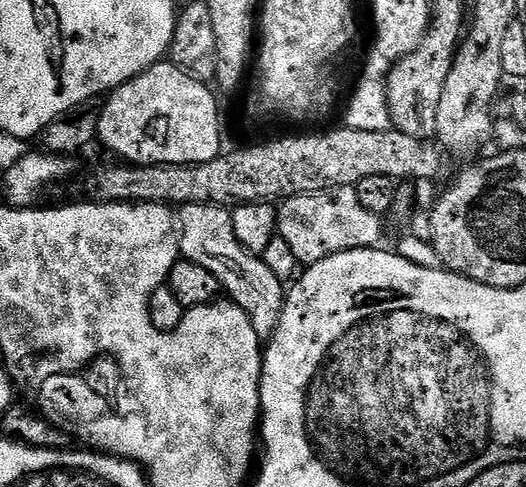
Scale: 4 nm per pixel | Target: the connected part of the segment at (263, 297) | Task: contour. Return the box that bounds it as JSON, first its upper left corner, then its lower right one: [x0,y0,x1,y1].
[178,205,286,339]

